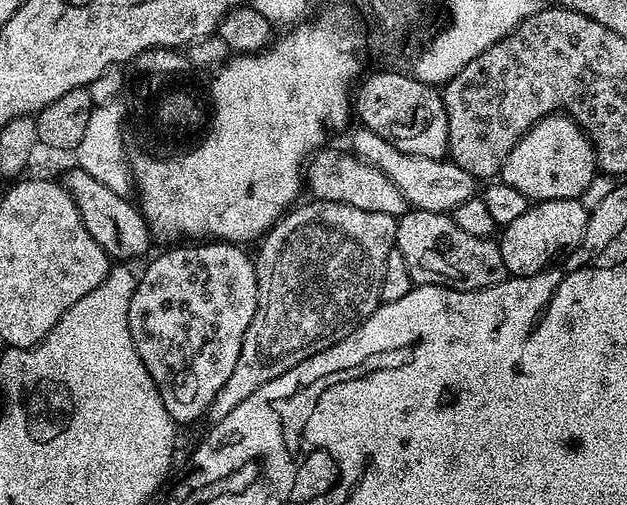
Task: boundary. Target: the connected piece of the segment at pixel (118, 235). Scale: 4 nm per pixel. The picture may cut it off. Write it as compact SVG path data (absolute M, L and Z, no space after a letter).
M72 166L72 169L62 177L64 188L74 198L78 206L78 214L82 214L82 222L86 230L90 230L90 238L102 246L102 250L113 261L116 262L133 262L139 256L147 257L148 243L154 240L153 233L144 218L141 209L135 203L131 204L128 196L119 196L110 190L110 186L102 186L98 178L86 174L79 166Z

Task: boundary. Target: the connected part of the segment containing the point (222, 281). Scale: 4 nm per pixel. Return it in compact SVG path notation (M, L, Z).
M192 242L189 248L168 248L161 256L153 255L147 261L144 273L139 273L136 281L134 294L128 299L128 321L130 322L130 338L134 338L134 346L138 350L138 358L146 366L150 378L154 378L154 386L162 398L162 406L170 414L170 418L175 420L177 425L184 426L191 420L203 417L208 411L208 407L214 402L218 390L222 390L226 378L234 371L234 365L238 363L238 354L242 354L242 338L246 338L246 330L254 318L254 310L258 306L258 282L256 281L256 265L253 257L244 253L245 249L239 244L227 242Z

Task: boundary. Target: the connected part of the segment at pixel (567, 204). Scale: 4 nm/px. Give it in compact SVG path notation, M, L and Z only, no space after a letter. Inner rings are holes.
M583 199L537 200L514 222L503 225L498 236L502 262L513 276L533 276L553 267L565 254L578 247L586 234L589 209ZM504 232L504 233L503 233Z

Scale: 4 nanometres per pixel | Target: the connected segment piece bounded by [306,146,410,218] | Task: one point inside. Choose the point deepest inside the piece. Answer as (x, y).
(333, 176)

